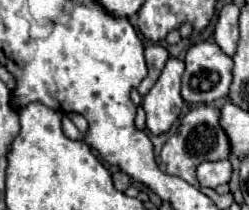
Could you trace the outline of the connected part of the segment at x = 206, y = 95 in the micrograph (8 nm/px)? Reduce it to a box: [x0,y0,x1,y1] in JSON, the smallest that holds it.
[181,42,233,104]

